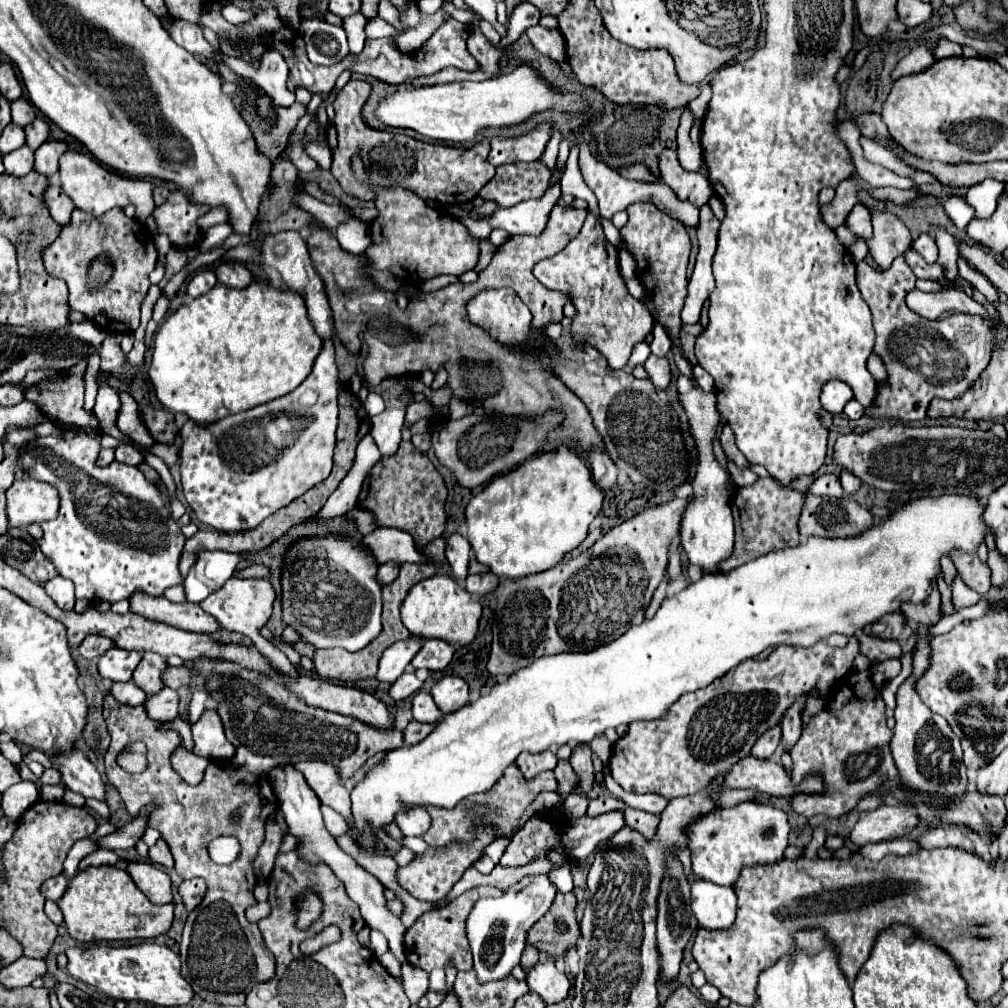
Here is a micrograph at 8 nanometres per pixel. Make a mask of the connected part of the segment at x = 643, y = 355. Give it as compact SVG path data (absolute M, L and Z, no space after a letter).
M647 342L637 344L637 346L633 348L633 354L631 354L629 362L627 362L627 370L635 368L635 366L639 366L639 364L645 364L647 358L649 358L649 344L647 344Z

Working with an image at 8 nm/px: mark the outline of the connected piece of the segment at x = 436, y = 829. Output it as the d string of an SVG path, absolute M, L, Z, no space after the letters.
M511 764L511 766L507 766L507 772L503 772L499 782L495 782L495 786L489 792L469 796L467 800L461 800L451 810L427 808L427 812L431 816L431 828L427 830L427 834L423 834L423 840L429 846L447 846L455 840L469 842L473 838L473 832L471 832L473 824L495 824L499 828L499 836L507 834L515 828L515 824L519 822L525 808L535 800L535 796L541 790L557 790L557 780L551 770L541 772L539 776L535 776L535 780L525 780L521 770L515 764Z

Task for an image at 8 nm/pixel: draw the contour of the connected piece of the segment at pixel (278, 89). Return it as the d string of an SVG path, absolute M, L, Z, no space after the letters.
M265 52L263 64L259 68L253 68L251 62L247 62L243 58L231 58L231 56L221 56L221 58L237 74L253 80L259 88L263 88L263 92L269 94L273 98L273 102L279 102L281 106L289 106L291 102L295 102L293 92L287 92L289 70L279 52Z

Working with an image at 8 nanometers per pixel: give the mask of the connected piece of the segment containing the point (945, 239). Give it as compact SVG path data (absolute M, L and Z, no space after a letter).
M931 226L931 232L939 246L937 264L945 266L945 280L953 284L957 278L957 240L941 226Z

